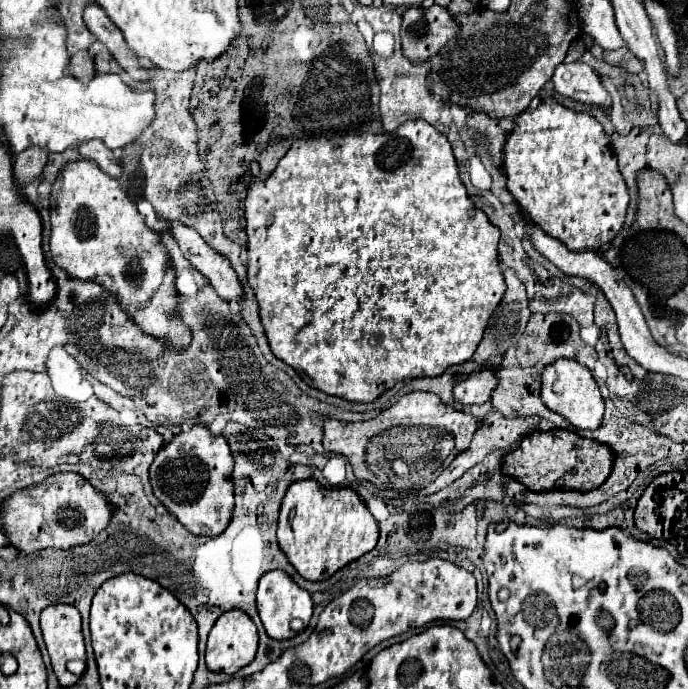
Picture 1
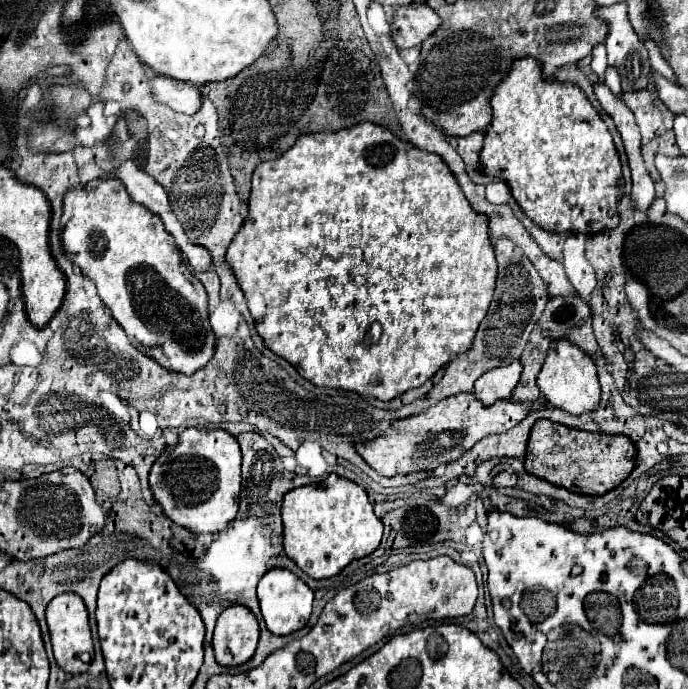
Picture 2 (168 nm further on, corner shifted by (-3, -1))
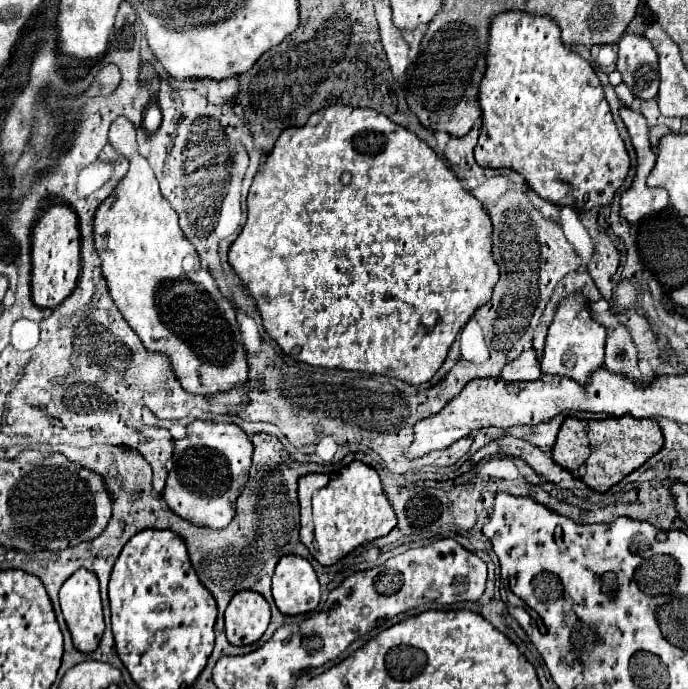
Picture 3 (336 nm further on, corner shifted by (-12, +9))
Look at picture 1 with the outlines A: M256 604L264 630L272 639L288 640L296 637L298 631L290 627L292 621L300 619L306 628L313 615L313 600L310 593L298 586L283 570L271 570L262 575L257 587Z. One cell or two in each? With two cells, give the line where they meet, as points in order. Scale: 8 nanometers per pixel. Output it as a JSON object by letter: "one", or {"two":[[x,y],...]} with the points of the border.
{"A":"one"}

